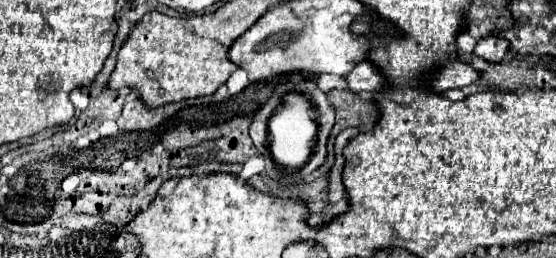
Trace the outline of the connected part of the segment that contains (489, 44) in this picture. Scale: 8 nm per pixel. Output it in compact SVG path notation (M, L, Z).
M494 34L480 38L476 48L474 48L476 56L480 56L484 60L490 60L490 62L502 62L506 52L508 52L508 42L504 38L494 36Z

